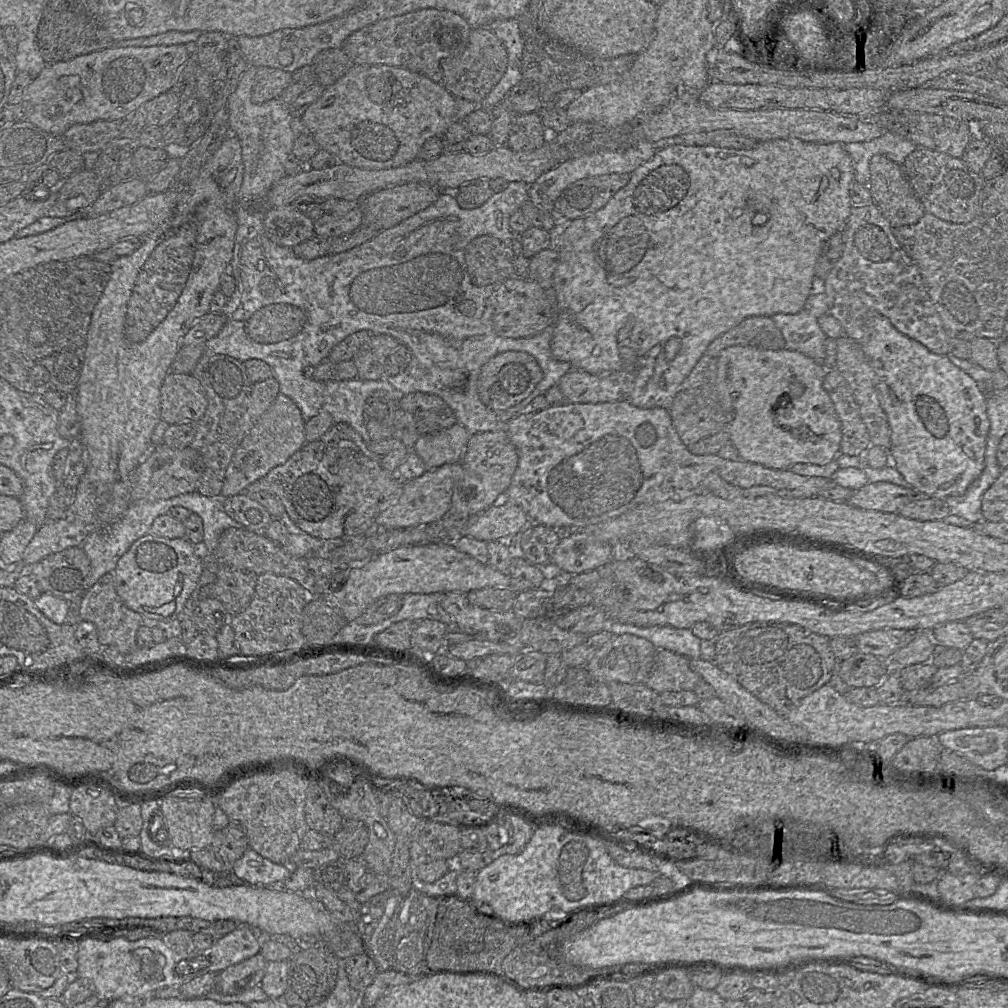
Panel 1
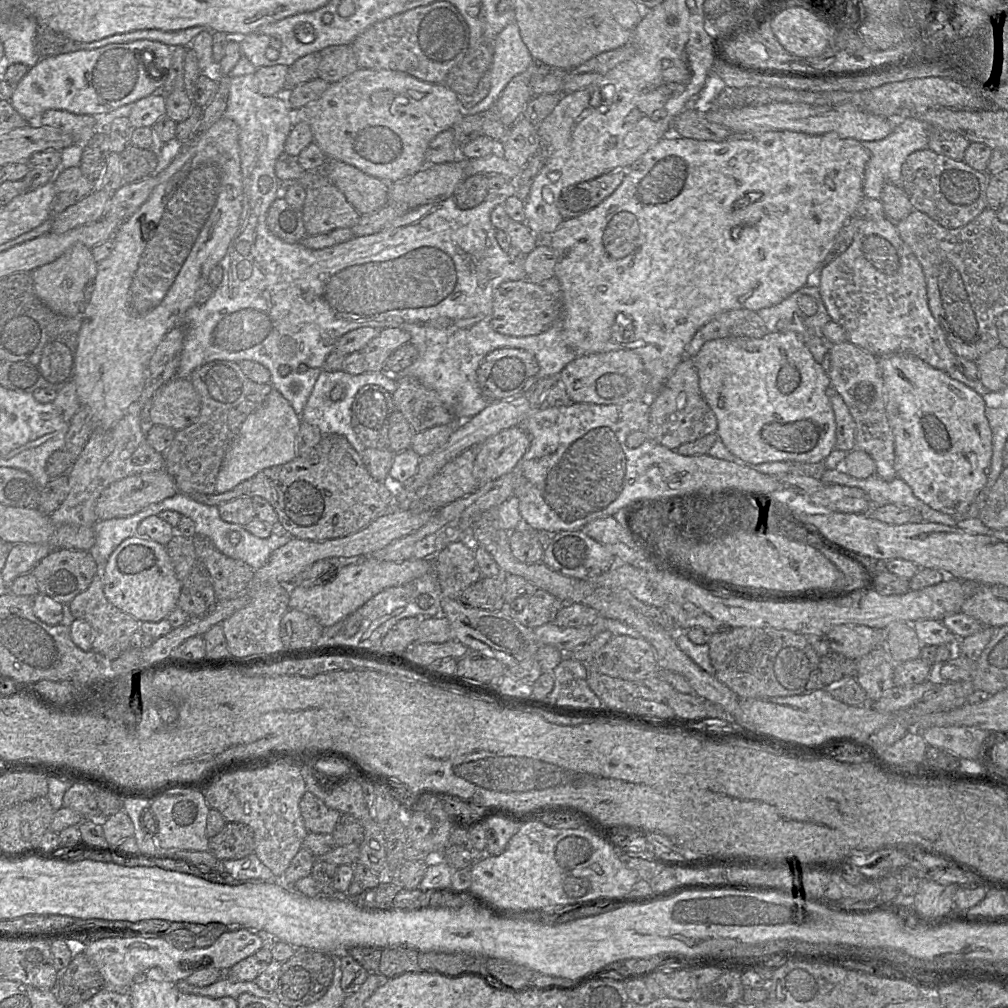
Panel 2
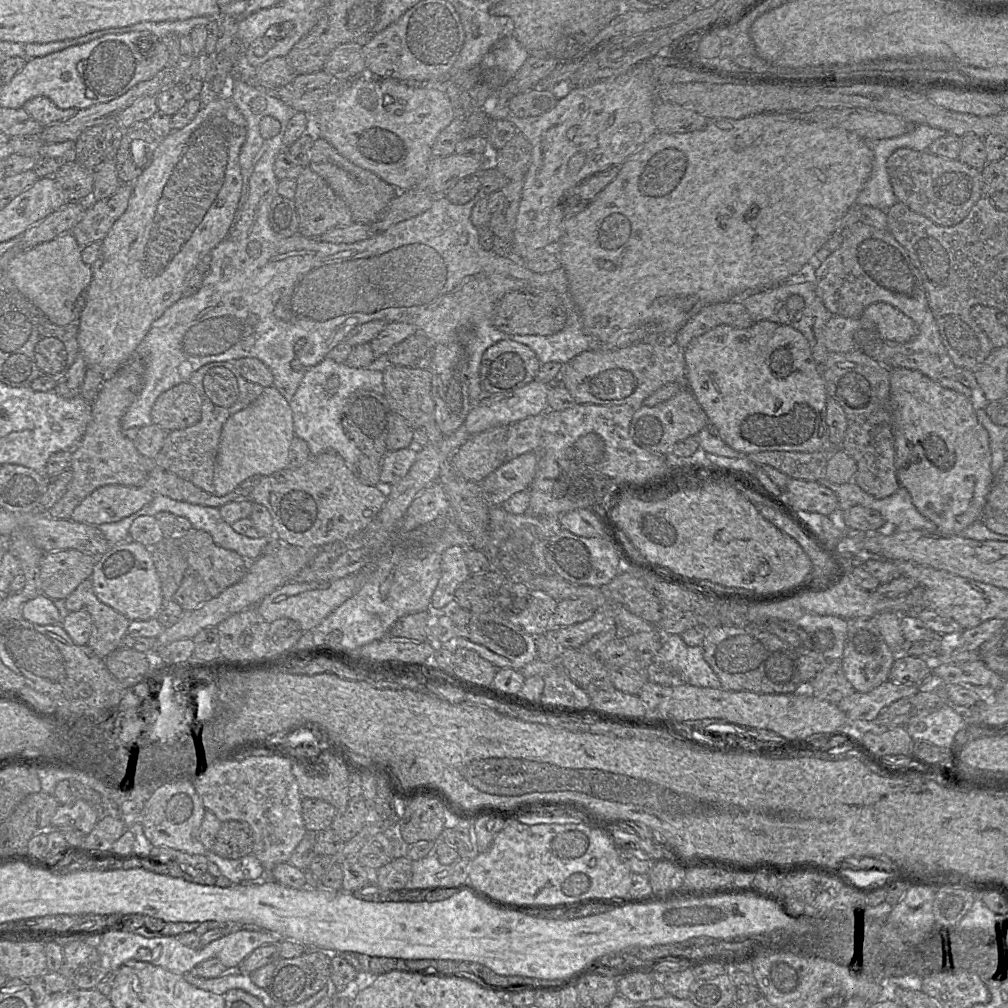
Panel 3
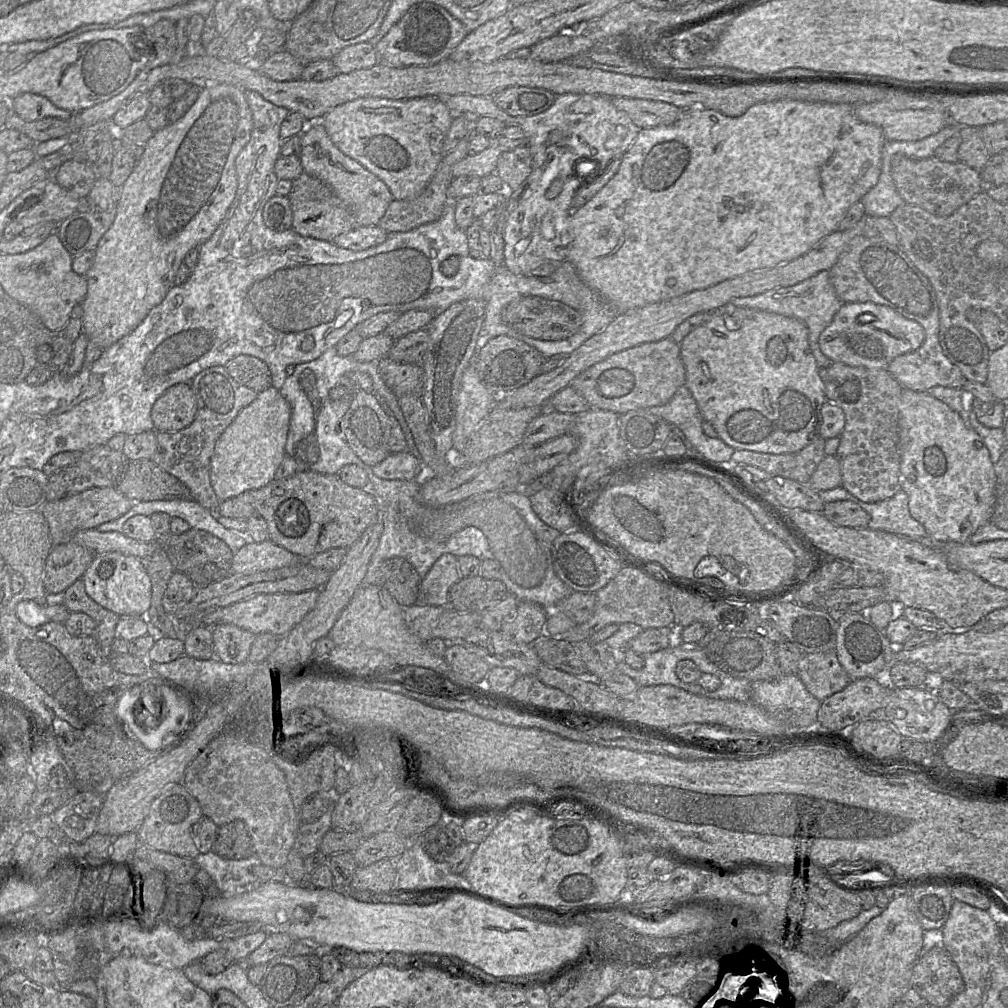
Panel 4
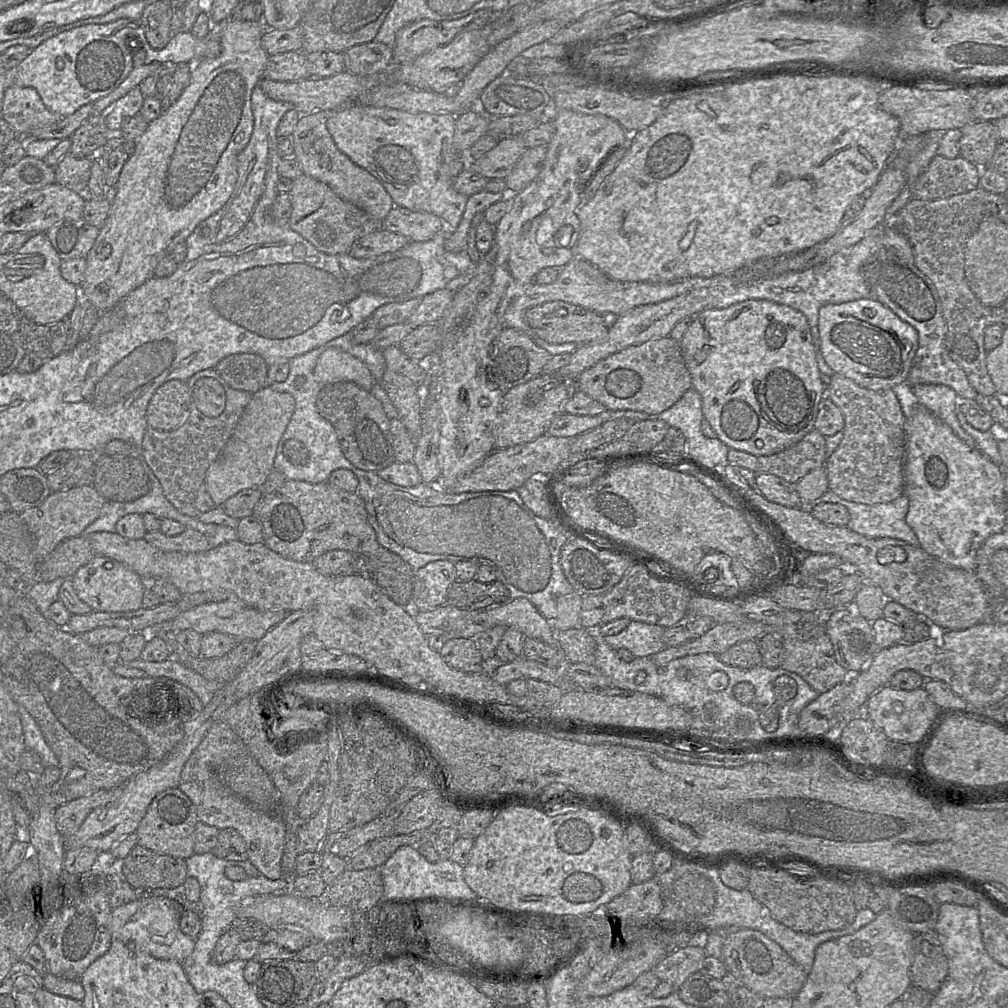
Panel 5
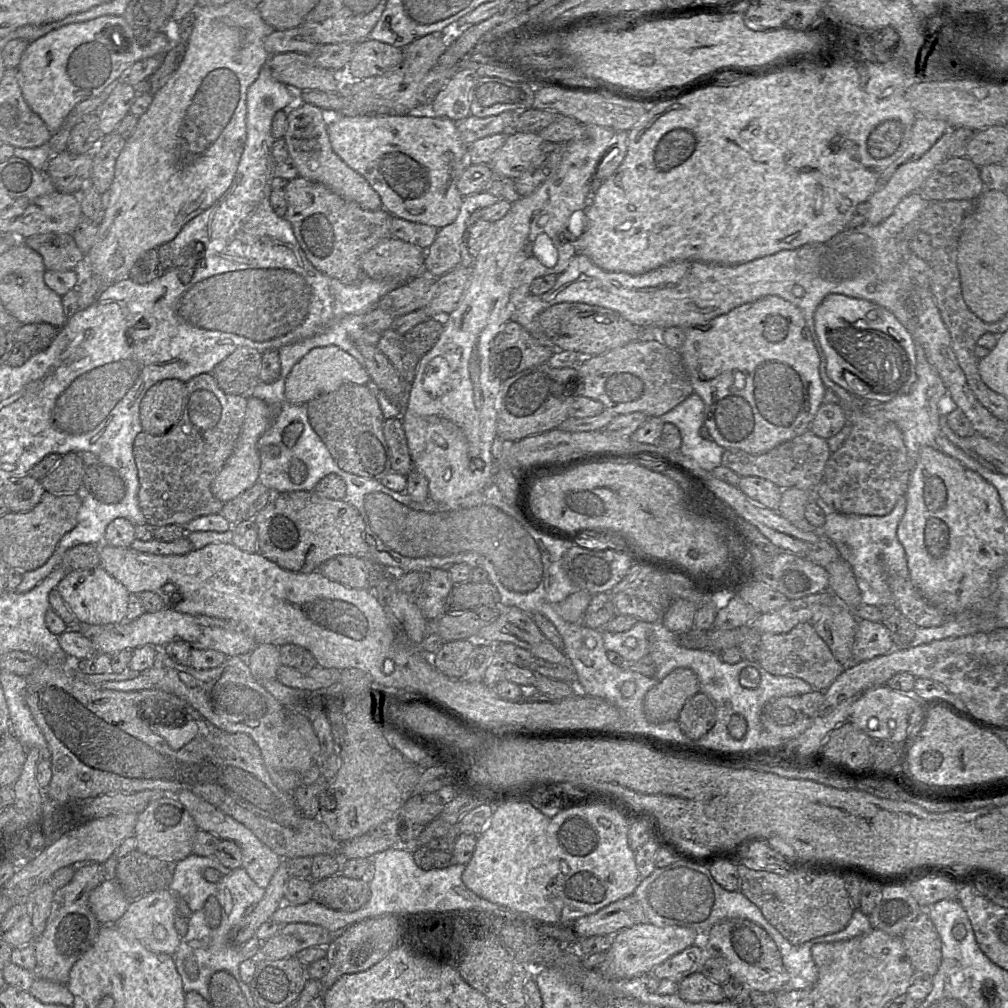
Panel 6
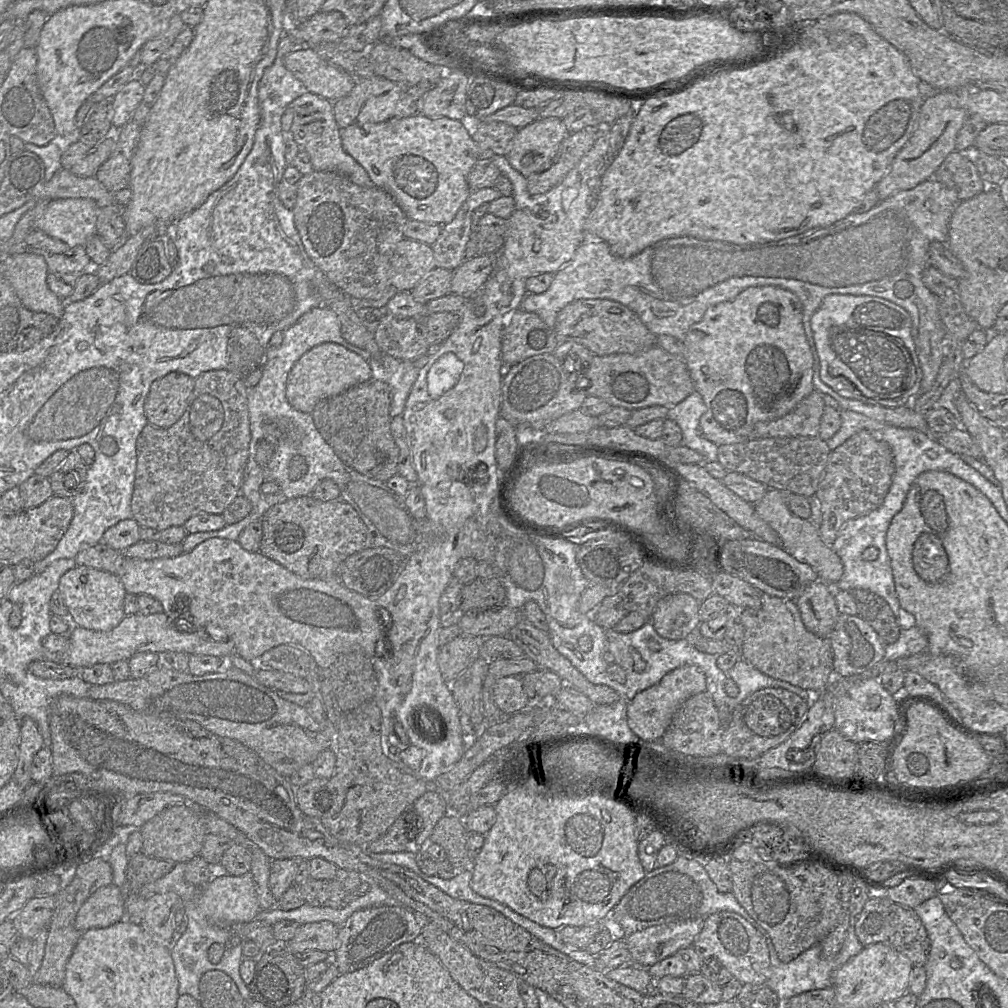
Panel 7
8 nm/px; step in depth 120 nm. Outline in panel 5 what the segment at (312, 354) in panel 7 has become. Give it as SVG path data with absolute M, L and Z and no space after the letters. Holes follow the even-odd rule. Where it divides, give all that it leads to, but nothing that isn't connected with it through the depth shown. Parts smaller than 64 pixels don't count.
M329 348L318 357L314 377L323 385L336 382L353 382L369 391L375 379L369 368L359 359L338 348Z

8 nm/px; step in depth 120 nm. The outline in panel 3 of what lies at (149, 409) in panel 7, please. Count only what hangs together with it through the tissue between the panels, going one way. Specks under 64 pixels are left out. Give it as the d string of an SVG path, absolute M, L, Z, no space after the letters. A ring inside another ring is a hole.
M190 383L162 393L151 410L151 420L167 433L195 425L201 418L201 398Z

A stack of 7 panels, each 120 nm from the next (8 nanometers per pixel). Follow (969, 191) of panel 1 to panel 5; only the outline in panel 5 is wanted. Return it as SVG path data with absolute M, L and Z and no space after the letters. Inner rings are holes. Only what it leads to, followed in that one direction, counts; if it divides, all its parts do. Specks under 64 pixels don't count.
M935 155L927 168L917 177L913 185L908 185L913 198L937 200L967 193L980 187L982 169L959 156L946 158Z

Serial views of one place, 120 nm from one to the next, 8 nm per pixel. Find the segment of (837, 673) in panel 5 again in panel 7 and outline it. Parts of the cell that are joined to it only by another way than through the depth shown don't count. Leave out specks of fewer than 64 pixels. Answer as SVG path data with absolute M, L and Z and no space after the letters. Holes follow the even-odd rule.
M763 594L758 607L736 610L736 619L744 627L744 641L740 650L743 658L762 673L805 690L823 690L834 678L833 652L828 638L807 630L794 600Z

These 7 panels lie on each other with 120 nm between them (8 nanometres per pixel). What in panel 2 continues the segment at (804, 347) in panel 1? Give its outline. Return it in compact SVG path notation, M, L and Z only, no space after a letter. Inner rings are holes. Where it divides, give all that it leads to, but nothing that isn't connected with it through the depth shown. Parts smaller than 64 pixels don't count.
M806 285L781 303L761 309L757 313L770 332L792 331L798 334L819 364L833 345L824 334L824 326L830 322L831 317L816 286ZM800 295L808 295L815 299L816 314L807 317L799 310L797 301Z

